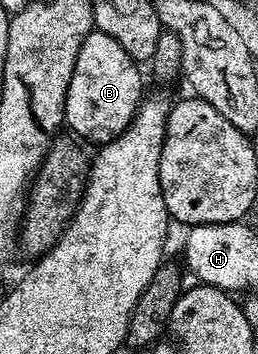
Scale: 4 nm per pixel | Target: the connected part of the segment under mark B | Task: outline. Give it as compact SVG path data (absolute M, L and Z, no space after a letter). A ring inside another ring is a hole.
M90 34L81 44L81 52L77 52L77 64L73 64L73 80L69 80L69 96L63 109L66 125L71 125L70 133L80 139L88 138L94 144L111 142L121 136L145 98L139 70L129 52L113 36Z

